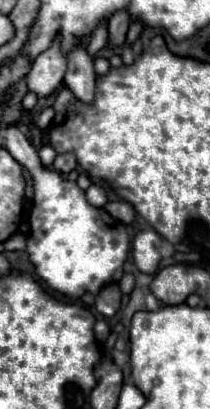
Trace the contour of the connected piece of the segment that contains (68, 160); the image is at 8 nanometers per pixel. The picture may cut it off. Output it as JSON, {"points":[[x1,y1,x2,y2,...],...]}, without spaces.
{"points":[[65,154,65,156,57,156,57,160,53,162,53,168,57,170,57,172,61,172,61,174,69,174,73,168,77,166,77,162,75,162,75,158,73,158,73,154]]}

